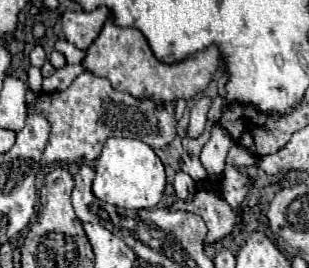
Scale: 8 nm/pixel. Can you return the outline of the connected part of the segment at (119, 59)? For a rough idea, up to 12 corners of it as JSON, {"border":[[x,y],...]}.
{"border":[[108,18],[82,64],[114,88],[188,100],[220,64],[212,44],[164,64]]}

